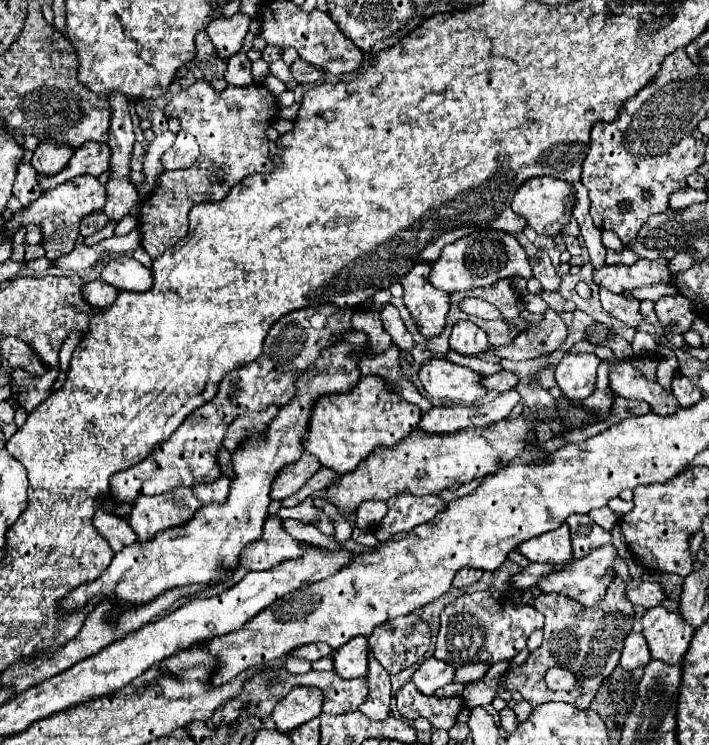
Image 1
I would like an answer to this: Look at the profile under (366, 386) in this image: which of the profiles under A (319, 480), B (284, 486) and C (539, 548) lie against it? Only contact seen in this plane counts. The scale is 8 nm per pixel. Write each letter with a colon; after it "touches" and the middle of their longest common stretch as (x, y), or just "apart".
A: touches (332, 470)
B: touches (314, 456)
C: apart

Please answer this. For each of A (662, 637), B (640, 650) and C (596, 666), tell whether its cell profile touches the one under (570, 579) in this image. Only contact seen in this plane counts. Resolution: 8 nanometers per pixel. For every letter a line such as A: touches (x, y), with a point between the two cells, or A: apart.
A: apart
B: apart
C: touches (577, 600)

